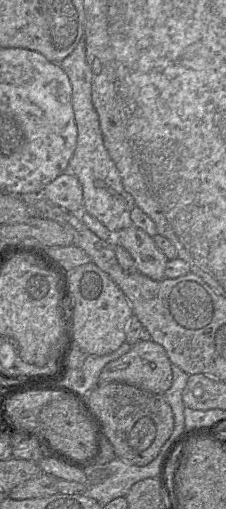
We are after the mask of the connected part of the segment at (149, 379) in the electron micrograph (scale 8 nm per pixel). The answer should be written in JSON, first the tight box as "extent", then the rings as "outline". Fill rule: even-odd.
{"extent":[98,340,173,395],"outline":[[[138,340],[127,353],[104,366],[98,384],[109,382],[127,383],[139,389],[163,395],[173,383],[172,363],[163,346],[153,340]]]}

